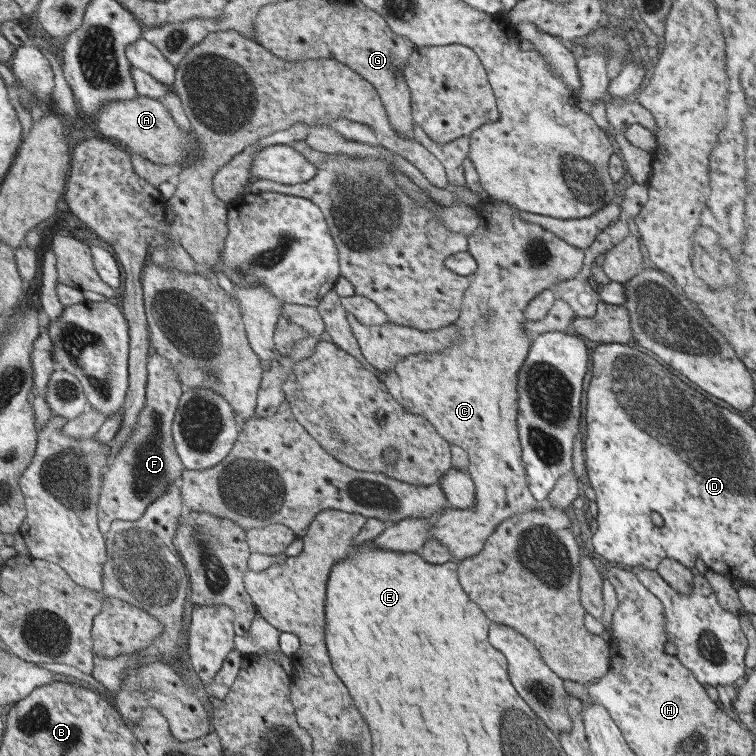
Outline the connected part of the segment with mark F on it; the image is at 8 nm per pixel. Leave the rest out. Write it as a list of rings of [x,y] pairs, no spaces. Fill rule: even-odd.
[[[157,354],[150,355],[148,371],[147,402],[143,412],[140,412],[138,427],[103,476],[100,525],[107,534],[114,521],[141,520],[149,503],[161,496],[183,474],[184,468],[176,453],[172,427],[184,384],[181,384],[179,374],[170,362]]]

